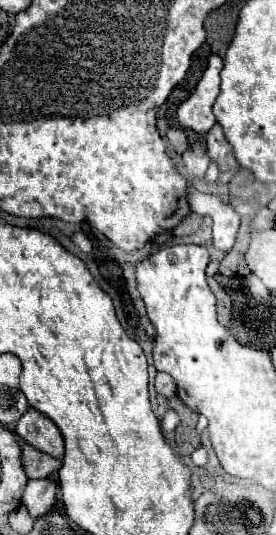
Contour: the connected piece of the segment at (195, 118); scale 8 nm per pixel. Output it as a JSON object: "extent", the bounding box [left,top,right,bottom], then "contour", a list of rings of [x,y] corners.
{"extent":[177,55,223,135],"contour":[[[217,55],[209,57],[209,67],[205,69],[201,81],[189,99],[185,99],[177,109],[177,119],[181,127],[193,129],[199,135],[207,135],[209,129],[217,123],[211,107],[219,95],[219,73],[223,69],[223,59]]]}

